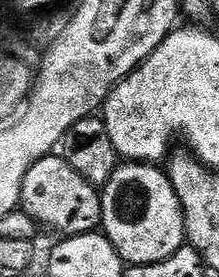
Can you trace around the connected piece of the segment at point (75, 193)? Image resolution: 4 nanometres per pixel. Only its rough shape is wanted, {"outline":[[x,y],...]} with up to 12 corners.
{"outline":[[59,154],[32,164],[22,211],[64,237],[103,223],[96,185]]}

